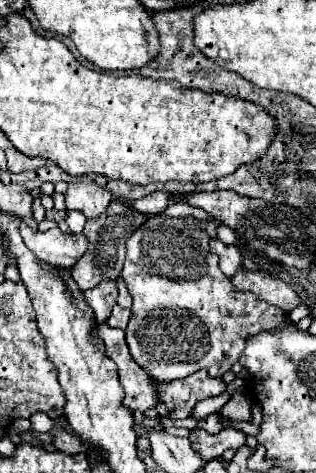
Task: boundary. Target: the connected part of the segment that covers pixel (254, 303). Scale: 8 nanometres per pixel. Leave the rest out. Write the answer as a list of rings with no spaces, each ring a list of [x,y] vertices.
[[[156,216],[148,222],[156,222],[150,234],[144,234],[144,228],[138,228],[126,240],[122,280],[134,298],[132,316],[126,328],[126,344],[130,348],[130,354],[140,368],[144,368],[150,376],[158,380],[168,382],[174,378],[186,378],[202,368],[206,368],[212,378],[220,378],[232,368],[232,364],[238,362],[244,350],[244,340],[250,334],[278,328],[286,320],[286,314],[280,312],[280,308],[258,300],[250,292],[236,292],[230,280],[220,272],[216,256],[208,252],[206,234],[194,228],[182,228],[178,224],[178,218]]]

